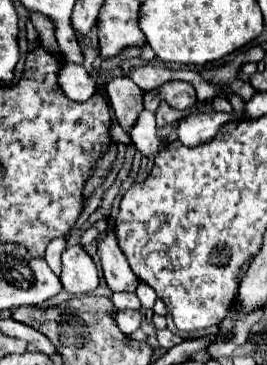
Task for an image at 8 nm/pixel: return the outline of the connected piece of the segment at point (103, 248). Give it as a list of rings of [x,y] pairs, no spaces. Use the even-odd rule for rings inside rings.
[[[112,232],[98,244],[98,254],[102,260],[104,278],[112,292],[134,292],[138,286],[138,278],[130,270],[130,264],[122,250],[116,246],[116,238]]]

